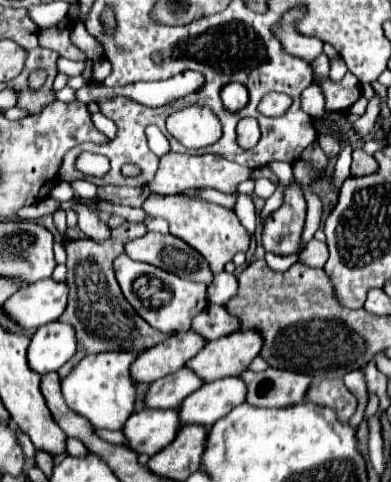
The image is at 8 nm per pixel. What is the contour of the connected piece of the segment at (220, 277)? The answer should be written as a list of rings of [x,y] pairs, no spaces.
[[[217,273],[213,277],[213,283],[207,287],[207,299],[215,305],[227,305],[227,301],[237,295],[237,277],[231,273]]]

